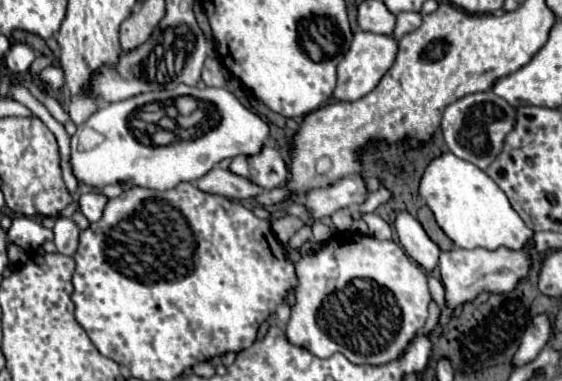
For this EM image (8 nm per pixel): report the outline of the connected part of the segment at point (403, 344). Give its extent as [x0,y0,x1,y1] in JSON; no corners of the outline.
[285,234,431,364]

